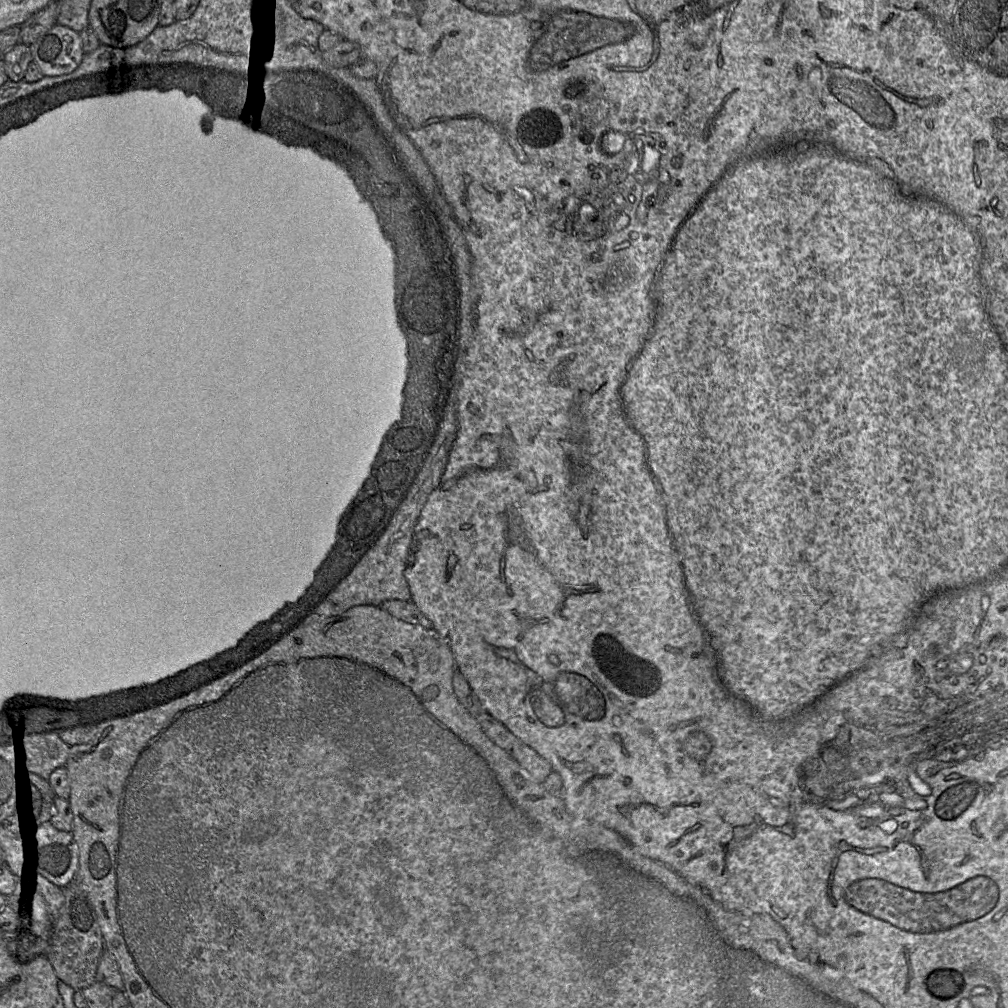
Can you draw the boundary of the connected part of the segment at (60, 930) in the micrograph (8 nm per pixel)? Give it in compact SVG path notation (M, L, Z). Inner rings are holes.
M74 879L63 887L63 890L64 903L53 921L49 944L44 955L51 963L59 981L64 982L74 990L82 990L96 981L96 971L104 950L104 942L94 907L88 896L74 884Z

